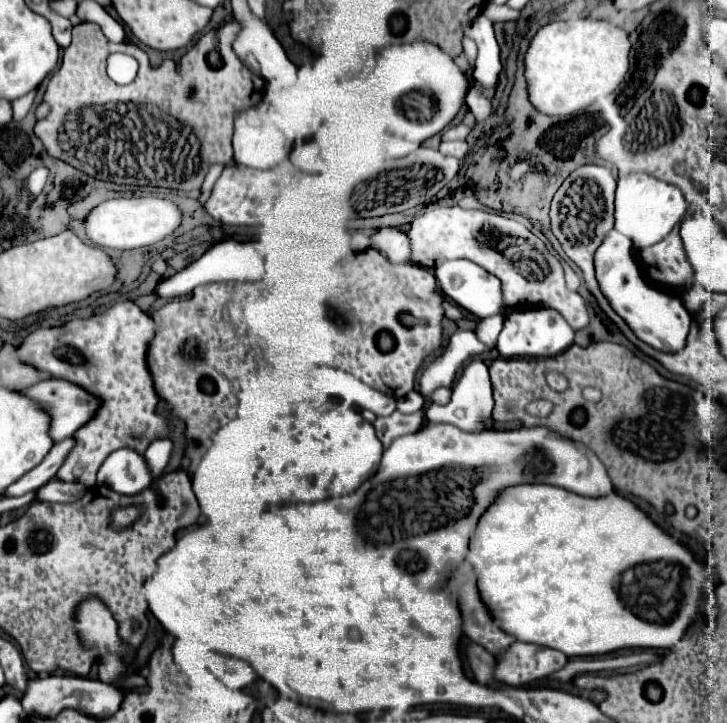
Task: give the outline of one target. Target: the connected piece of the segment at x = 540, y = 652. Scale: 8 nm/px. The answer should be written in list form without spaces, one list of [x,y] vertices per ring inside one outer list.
[[[515,642],[509,646],[507,654],[497,658],[495,678],[509,686],[521,686],[561,670],[567,662],[569,658],[559,650],[529,642]]]

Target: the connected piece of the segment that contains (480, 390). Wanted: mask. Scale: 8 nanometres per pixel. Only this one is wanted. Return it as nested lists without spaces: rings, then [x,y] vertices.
[[[473,360],[465,366],[461,378],[453,386],[453,396],[447,405],[429,405],[425,411],[426,419],[432,423],[446,422],[461,428],[461,430],[485,430],[485,420],[491,416],[493,410],[493,396],[491,396],[491,382],[487,366],[481,360]]]

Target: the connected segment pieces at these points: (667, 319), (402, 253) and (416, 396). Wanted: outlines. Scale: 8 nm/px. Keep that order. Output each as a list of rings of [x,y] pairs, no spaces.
[[[611,230],[597,250],[597,280],[601,284],[603,294],[609,298],[613,310],[625,318],[625,322],[643,342],[663,352],[681,350],[685,346],[691,314],[685,308],[683,298],[673,292],[659,290],[645,280],[643,270],[639,268],[637,254],[633,250],[633,242],[617,230]]]
[[[381,228],[373,236],[373,248],[385,254],[391,262],[409,262],[409,240],[397,228]]]
[[[415,390],[397,400],[397,410],[403,412],[403,414],[413,414],[413,412],[417,412],[421,408],[425,408],[425,396],[415,392]]]

